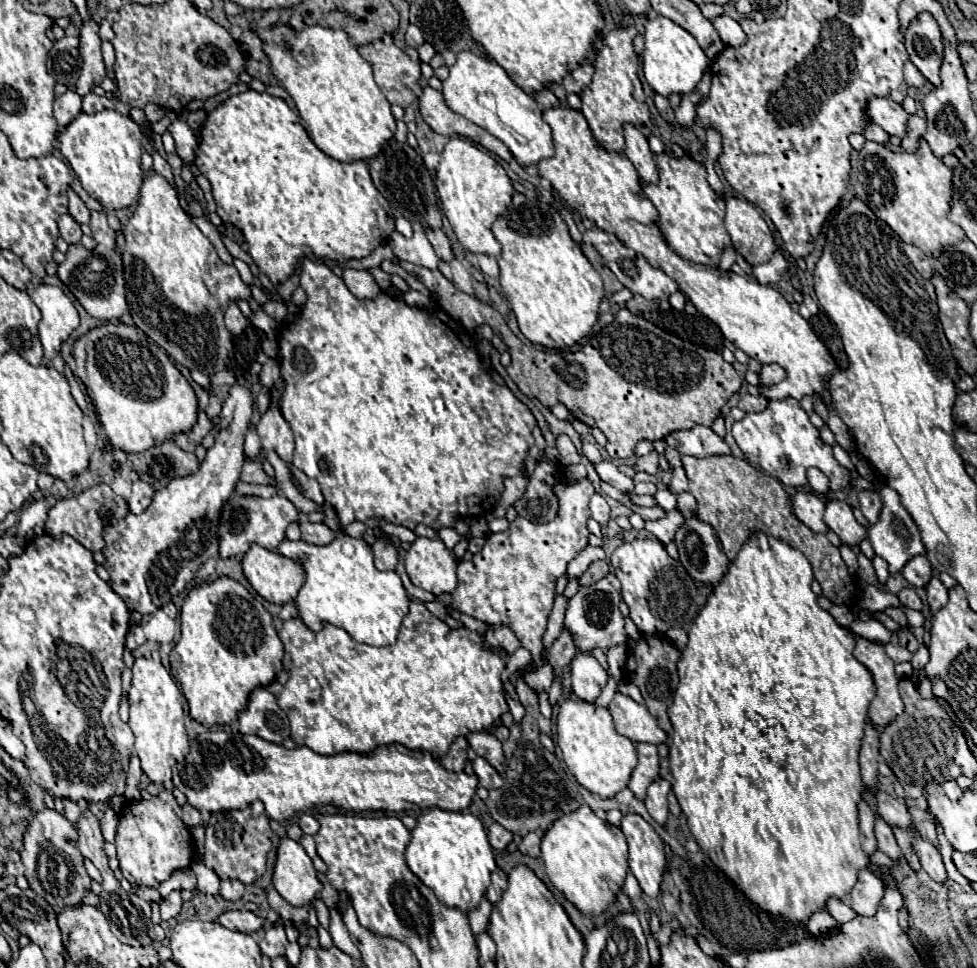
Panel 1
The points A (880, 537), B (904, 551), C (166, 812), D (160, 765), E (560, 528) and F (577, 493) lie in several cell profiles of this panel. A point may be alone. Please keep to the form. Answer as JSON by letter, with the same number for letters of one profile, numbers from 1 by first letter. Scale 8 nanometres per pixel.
{"A":1,"B":1,"C":2,"D":3,"E":4,"F":4}

